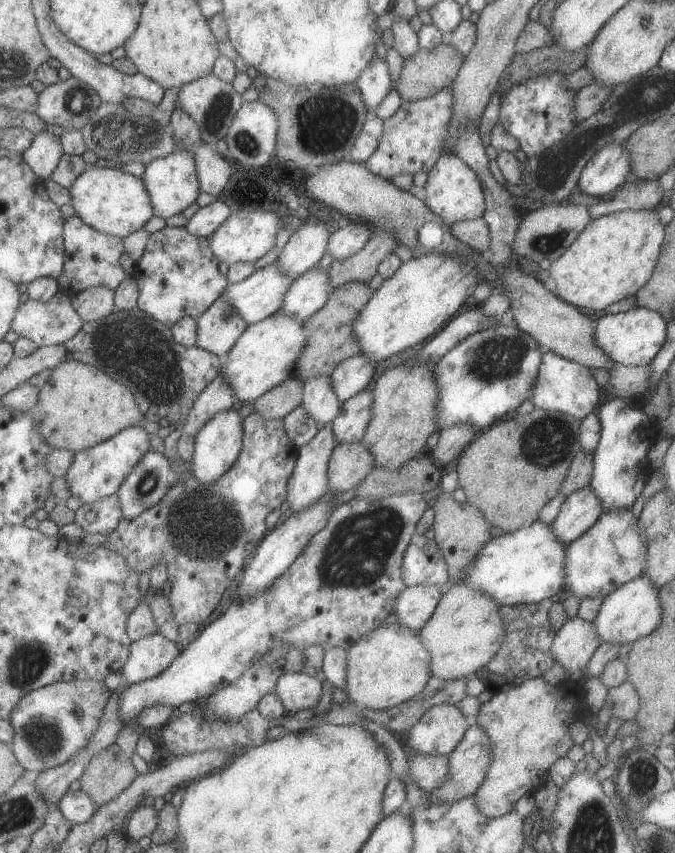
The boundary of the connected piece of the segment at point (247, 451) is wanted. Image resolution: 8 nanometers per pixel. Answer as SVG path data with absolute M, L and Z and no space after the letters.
M254 411L244 418L243 452L239 455L238 461L233 465L233 468L230 468L225 474L223 474L218 481L205 486L197 478L192 467L190 465L185 465L179 470L183 473L182 479L180 481L178 479L175 480L176 484L169 489L169 492L167 492L159 504L148 508L138 517L132 519L128 519L125 516L123 517L120 525L108 534L106 547L121 553L126 558L126 562L130 563L139 574L143 574L143 572L149 573L159 563L165 563L168 568L168 580L172 584L171 596L169 599L172 602L177 622L180 625L184 625L185 623L203 624L207 618L211 618L211 614L215 614L215 610L219 610L219 604L221 604L221 600L223 600L223 594L227 594L227 590L231 590L231 582L235 582L235 578L239 578L239 574L244 574L248 563L251 562L252 553L247 550L247 546L251 546L251 542L255 542L257 545L260 542L263 542L264 538L267 538L267 535L271 530L270 528L267 528L267 516L269 516L273 510L281 508L281 504L283 504L285 500L288 500L288 486L291 475L295 472L296 462L298 461L299 455L300 449L296 445L294 439L291 438L291 435L286 431L286 423L284 422L284 419L267 420L261 413Z

